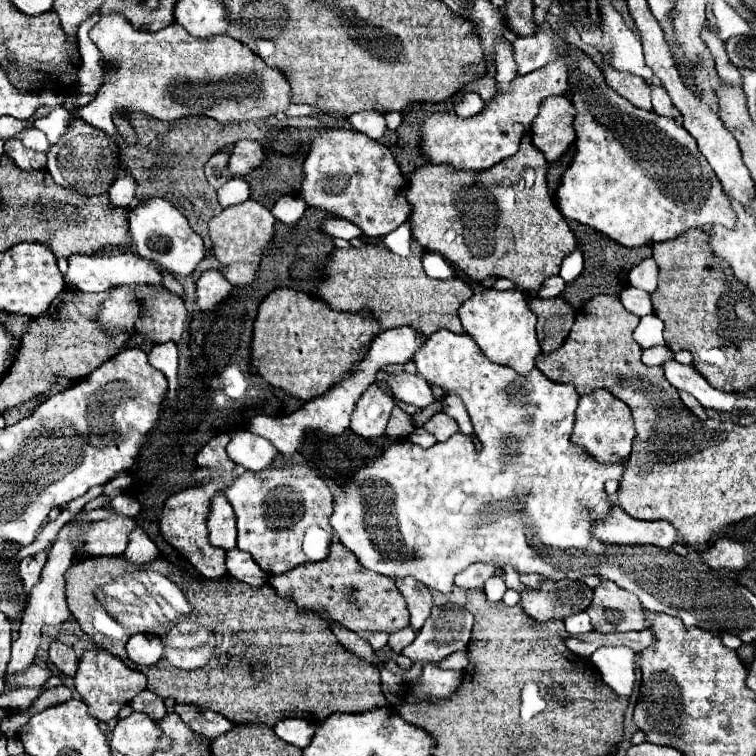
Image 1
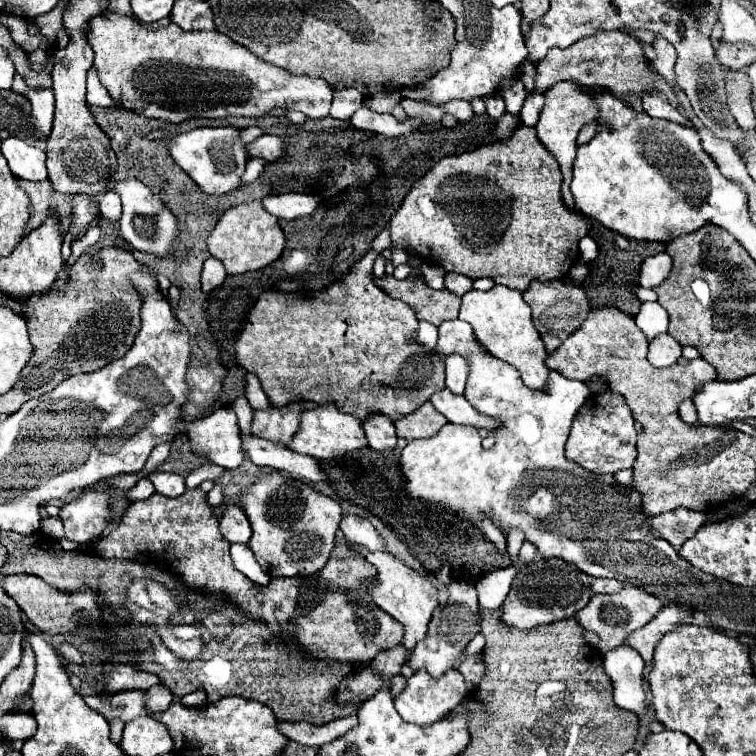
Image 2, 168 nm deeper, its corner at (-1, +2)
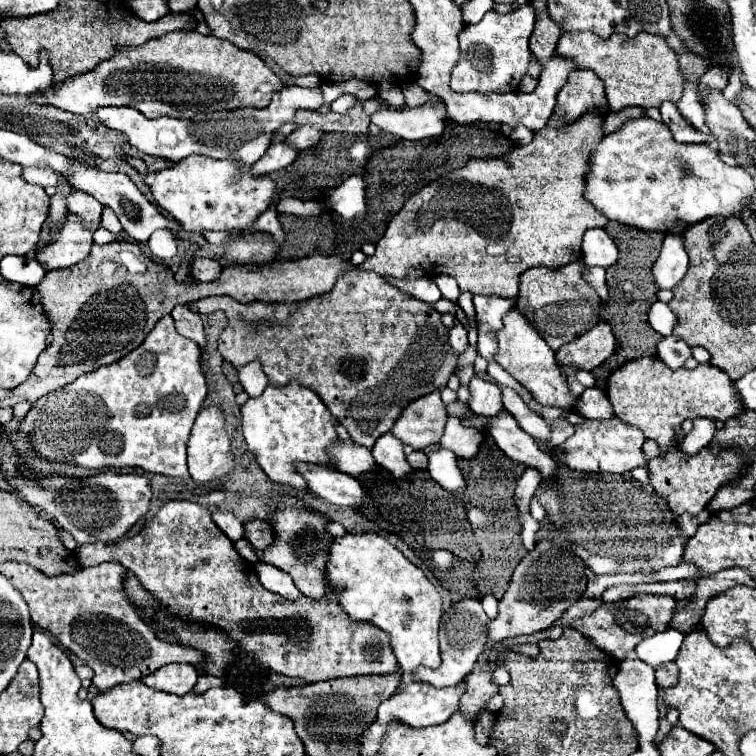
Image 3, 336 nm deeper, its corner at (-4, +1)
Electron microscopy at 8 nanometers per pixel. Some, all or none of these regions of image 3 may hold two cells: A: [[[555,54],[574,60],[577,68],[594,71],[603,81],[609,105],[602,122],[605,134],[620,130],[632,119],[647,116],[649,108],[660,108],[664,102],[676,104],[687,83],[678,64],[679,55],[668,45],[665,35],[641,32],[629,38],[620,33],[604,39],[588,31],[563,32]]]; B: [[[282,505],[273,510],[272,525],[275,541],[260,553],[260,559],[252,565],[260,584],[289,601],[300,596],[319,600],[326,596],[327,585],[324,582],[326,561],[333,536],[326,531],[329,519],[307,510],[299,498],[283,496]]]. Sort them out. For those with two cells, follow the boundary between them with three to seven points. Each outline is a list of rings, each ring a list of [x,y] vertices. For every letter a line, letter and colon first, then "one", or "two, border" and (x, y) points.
A: two, border (609, 110), (619, 110), (628, 105), (636, 105), (646, 110)
B: two, border (260, 560), (273, 564), (285, 571), (302, 595)

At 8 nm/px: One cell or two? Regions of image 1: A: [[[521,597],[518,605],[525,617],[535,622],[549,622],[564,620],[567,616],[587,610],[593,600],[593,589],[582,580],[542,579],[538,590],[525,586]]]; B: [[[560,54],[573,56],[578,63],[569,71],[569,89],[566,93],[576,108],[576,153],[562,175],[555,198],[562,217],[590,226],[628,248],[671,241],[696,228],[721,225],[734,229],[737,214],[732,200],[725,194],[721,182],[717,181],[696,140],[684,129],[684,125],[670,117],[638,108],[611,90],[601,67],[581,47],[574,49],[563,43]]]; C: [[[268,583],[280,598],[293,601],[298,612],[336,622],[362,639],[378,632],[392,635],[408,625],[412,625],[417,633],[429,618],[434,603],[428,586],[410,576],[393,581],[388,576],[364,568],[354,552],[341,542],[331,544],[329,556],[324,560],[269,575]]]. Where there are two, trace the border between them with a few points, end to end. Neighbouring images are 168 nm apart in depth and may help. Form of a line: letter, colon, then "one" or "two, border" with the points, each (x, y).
A: one
B: one
C: two, border (395, 581), (395, 587), (403, 597), (411, 624)

